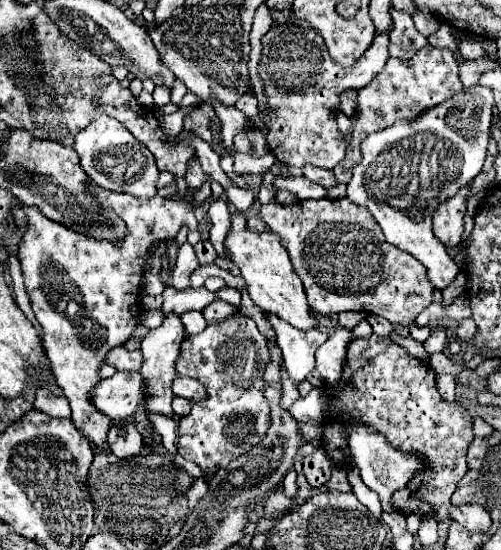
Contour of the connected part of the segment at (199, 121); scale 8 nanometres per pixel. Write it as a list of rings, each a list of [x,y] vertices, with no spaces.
[[[201,104],[201,106],[193,108],[191,116],[185,118],[185,128],[191,130],[191,132],[195,132],[197,136],[201,136],[203,140],[207,140],[215,148],[215,138],[213,138],[211,130],[209,130],[209,126],[211,126],[209,120],[211,118],[217,118],[215,112],[213,112],[213,108],[209,104]]]

